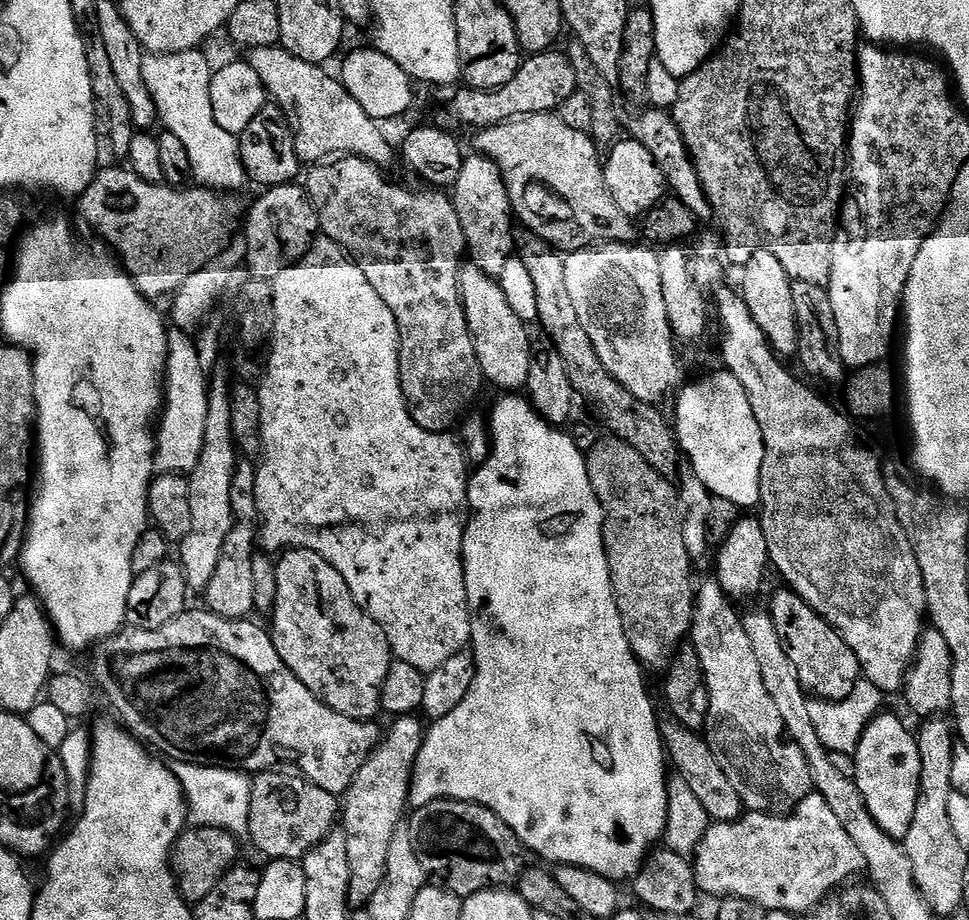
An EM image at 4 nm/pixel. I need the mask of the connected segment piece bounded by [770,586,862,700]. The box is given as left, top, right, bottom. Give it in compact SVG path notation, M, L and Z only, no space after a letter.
M780 586L773 594L770 615L778 630L778 638L782 638L786 646L786 654L790 654L790 662L794 662L794 670L798 670L805 693L817 700L841 700L854 694L854 686L862 678L860 663L838 630L827 624L797 592L787 586Z

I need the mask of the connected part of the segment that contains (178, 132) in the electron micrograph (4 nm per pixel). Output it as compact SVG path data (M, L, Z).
M193 50L191 52L179 52L178 54L148 54L145 55L142 62L142 78L146 78L146 90L150 90L150 98L154 100L154 106L158 113L158 120L161 125L169 132L174 134L174 138L179 138L182 146L186 146L186 154L190 154L190 166L192 170L193 179L201 186L213 190L238 190L243 184L247 183L247 176L244 167L240 160L240 143L237 137L229 134L226 130L222 130L222 126L218 126L218 122L214 122L214 106L210 106L210 82L212 81L212 74L214 71L213 65L208 65L208 60L203 56L203 51Z

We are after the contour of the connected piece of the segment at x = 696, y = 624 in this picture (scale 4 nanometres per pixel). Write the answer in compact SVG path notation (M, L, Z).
M708 578L704 585L696 588L696 609L692 615L690 645L696 651L698 667L704 672L706 690L710 694L710 710L706 714L706 722L702 729L704 741L710 746L710 754L718 758L718 766L722 766L726 778L730 778L730 786L742 798L748 812L768 812L772 816L791 813L814 790L810 766L806 762L806 754L785 733L782 714L774 706L774 698L766 694L766 686L762 683L762 670L758 667L754 649L750 646L750 638L746 638L746 630L741 613L736 613L733 601L720 589L714 578Z

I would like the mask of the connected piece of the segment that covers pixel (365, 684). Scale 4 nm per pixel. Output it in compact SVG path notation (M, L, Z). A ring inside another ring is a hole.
M297 546L287 549L275 563L277 601L270 615L270 631L278 658L330 710L351 720L375 721L382 712L380 691L394 659L386 630L360 609L346 578L320 552Z

